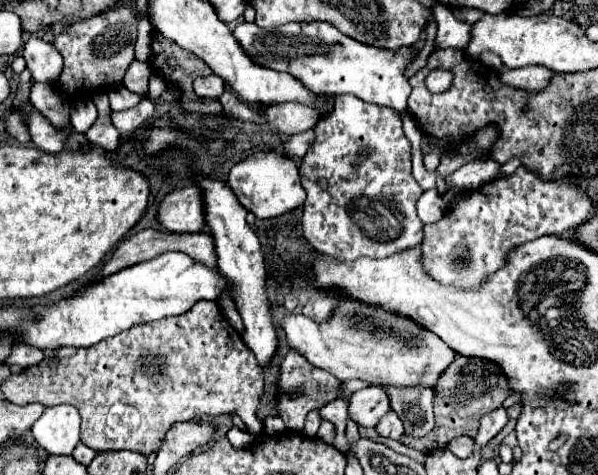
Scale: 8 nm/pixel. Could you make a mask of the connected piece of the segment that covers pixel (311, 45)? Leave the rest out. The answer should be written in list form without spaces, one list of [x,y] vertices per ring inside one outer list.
[[[241,22],[233,30],[233,36],[255,64],[289,72],[315,94],[353,94],[397,112],[407,110],[411,86],[405,70],[419,56],[419,48],[415,46],[401,50],[373,48],[341,34],[329,22],[289,22],[273,30],[259,28],[255,22]]]

